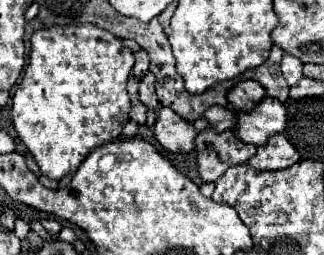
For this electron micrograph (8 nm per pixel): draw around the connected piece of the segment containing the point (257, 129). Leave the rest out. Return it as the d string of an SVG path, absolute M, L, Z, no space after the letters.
M264 97L262 103L250 111L250 113L240 113L236 111L240 119L240 127L234 127L234 133L244 141L244 143L254 143L254 145L266 145L270 137L284 133L288 125L288 107L272 97Z

